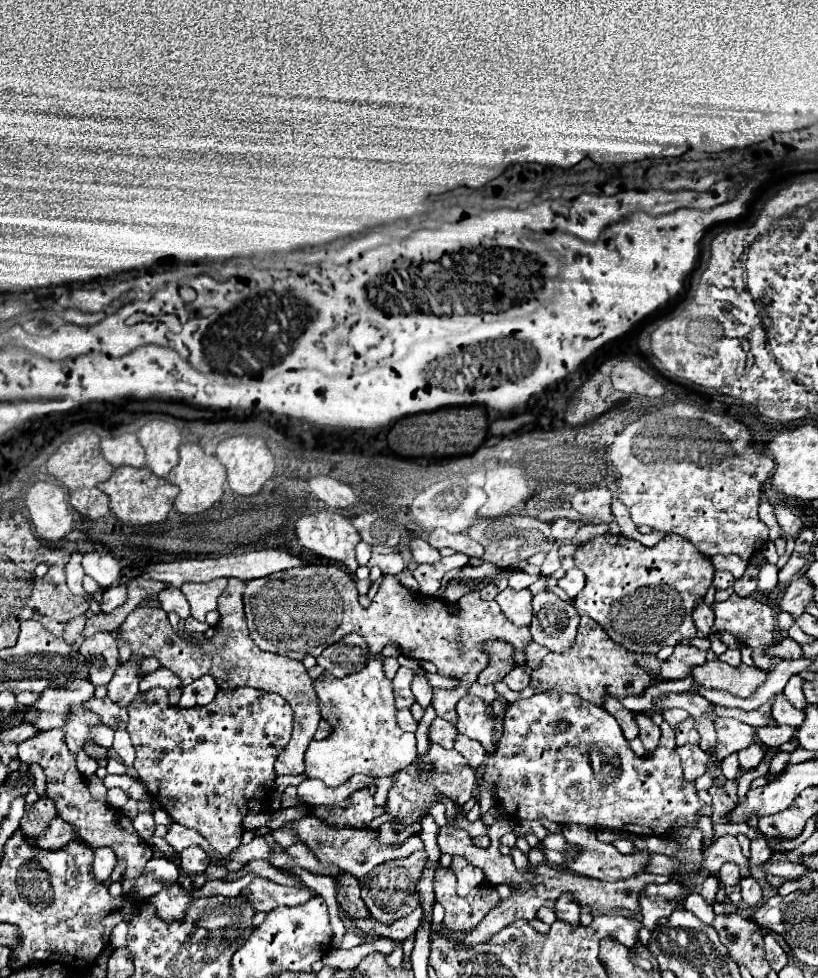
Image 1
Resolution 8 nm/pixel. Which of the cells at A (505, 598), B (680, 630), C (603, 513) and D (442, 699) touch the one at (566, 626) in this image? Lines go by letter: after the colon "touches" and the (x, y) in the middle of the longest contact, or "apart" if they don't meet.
A: touches (532, 610)
B: touches (577, 611)
C: apart
D: touches (531, 633)

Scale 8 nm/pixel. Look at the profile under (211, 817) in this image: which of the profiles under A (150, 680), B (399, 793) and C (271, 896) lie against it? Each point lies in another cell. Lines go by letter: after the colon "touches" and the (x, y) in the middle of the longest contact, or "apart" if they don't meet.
A: touches (163, 688)
B: apart
C: apart

